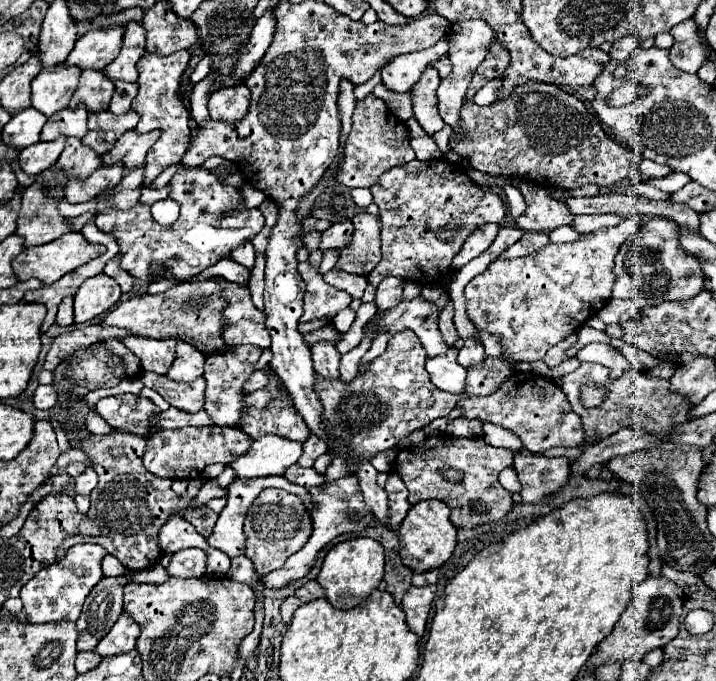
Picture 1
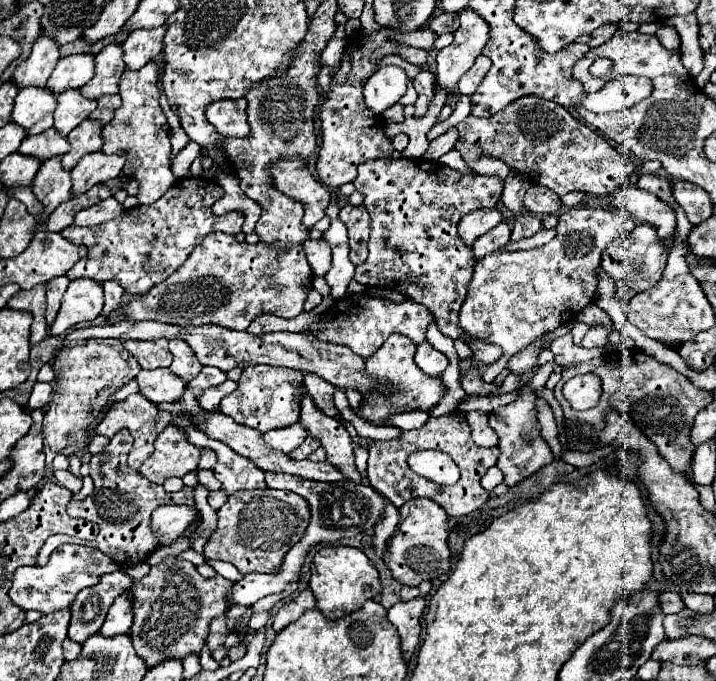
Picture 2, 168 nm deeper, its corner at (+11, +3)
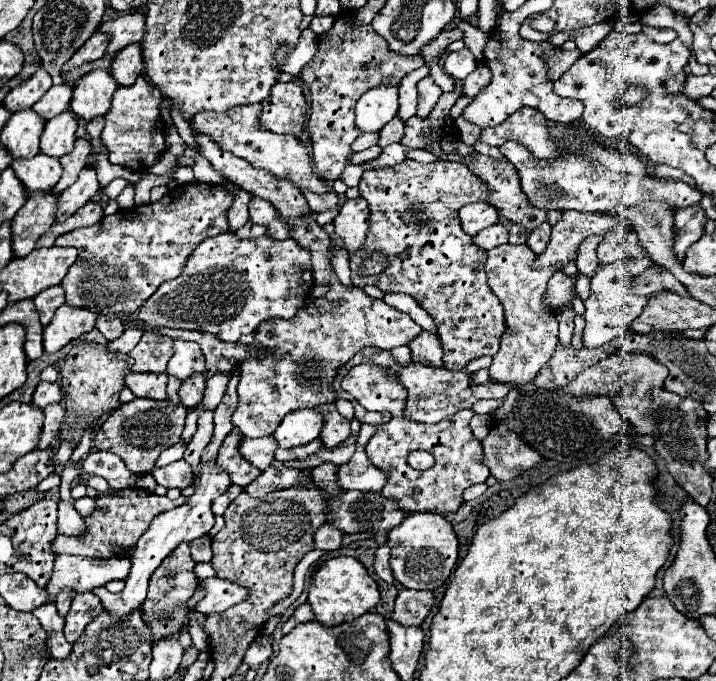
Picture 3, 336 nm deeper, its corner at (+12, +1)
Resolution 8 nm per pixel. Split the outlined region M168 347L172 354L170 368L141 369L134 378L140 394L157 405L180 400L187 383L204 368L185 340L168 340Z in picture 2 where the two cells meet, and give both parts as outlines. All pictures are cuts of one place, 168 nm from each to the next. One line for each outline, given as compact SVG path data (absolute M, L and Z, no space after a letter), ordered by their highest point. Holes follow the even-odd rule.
M179 338L168 340L168 347L172 354L170 372L173 372L173 375L188 383L202 372L204 365L199 362L197 355L194 355L193 349L185 340Z
M170 368L141 369L134 379L140 394L157 405L180 400L187 387L187 383L173 375Z

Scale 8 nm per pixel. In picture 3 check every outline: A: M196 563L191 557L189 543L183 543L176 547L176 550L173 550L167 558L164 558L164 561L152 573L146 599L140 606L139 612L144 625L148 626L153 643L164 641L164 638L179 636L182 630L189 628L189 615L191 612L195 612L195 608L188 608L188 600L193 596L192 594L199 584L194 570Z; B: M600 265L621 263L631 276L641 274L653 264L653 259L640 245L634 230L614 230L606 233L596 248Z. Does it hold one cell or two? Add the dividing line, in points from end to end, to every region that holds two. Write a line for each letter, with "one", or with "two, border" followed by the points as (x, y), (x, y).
A: one
B: one

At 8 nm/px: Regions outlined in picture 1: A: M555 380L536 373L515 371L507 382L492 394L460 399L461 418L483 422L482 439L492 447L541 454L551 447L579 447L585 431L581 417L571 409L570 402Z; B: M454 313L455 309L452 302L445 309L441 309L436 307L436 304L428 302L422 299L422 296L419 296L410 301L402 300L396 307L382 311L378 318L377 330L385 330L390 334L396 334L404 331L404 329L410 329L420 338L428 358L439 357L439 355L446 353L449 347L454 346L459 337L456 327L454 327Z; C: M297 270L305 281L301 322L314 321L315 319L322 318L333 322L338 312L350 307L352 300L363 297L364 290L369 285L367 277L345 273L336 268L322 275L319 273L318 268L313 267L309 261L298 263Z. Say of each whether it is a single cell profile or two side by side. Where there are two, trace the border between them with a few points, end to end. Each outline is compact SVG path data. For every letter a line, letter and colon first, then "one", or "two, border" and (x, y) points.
A: two, border (483, 423), (487, 421), (511, 430), (519, 438), (523, 450)
B: two, border (441, 309), (437, 319), (437, 327), (443, 340), (449, 346)
C: two, border (323, 275), (322, 277), (326, 282), (344, 290), (352, 299)

